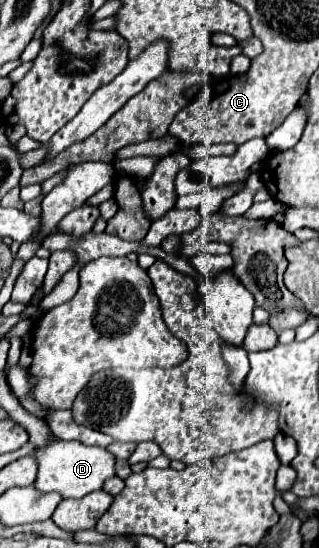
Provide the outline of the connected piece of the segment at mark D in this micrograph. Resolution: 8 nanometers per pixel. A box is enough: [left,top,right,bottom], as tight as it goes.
[32,435,116,499]

